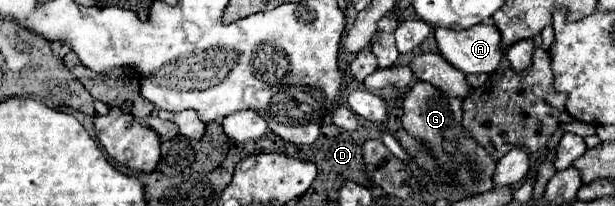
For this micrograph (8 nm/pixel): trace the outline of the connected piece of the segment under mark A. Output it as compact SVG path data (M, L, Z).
M489 22L469 30L439 28L435 40L439 54L465 74L495 72L503 60L501 34Z

